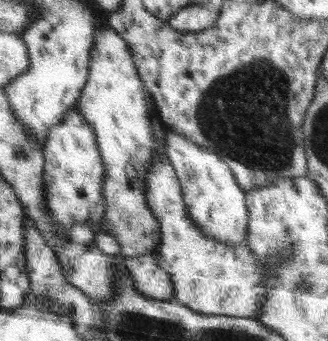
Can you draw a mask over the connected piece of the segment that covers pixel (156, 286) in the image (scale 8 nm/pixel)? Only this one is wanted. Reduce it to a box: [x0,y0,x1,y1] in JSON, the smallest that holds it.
[124,251,174,301]

